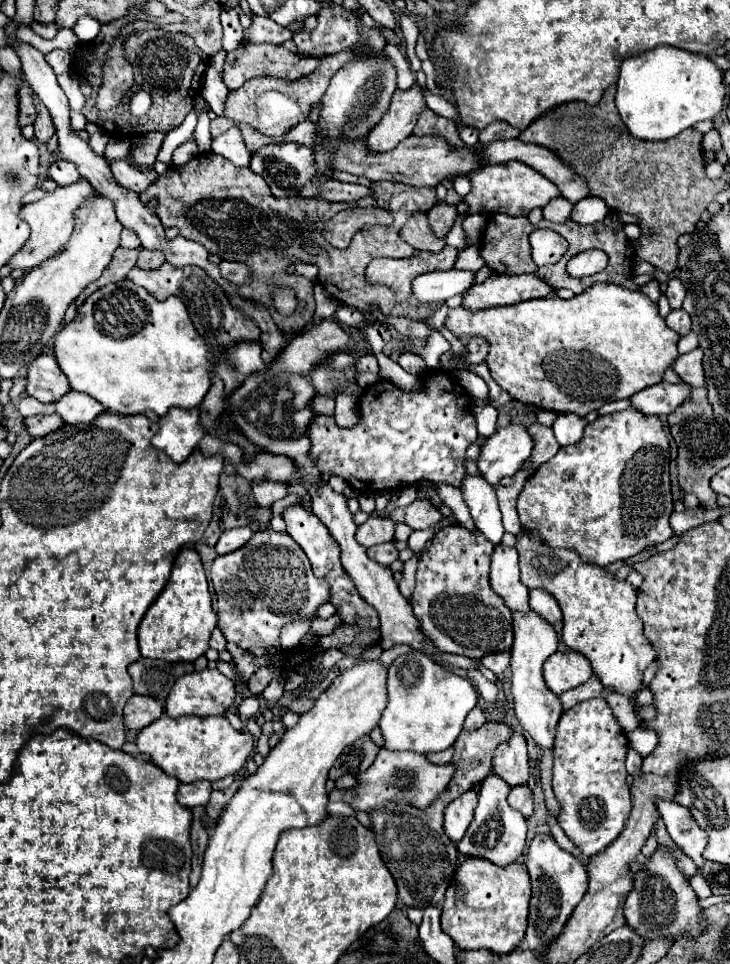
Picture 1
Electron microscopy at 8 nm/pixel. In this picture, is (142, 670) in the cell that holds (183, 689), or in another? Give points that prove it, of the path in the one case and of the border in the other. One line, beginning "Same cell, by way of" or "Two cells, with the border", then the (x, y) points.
Two cells, with the border (164, 702), (166, 701), (166, 698), (168, 697), (168, 694), (171, 692), (172, 686), (176, 683), (177, 679)

